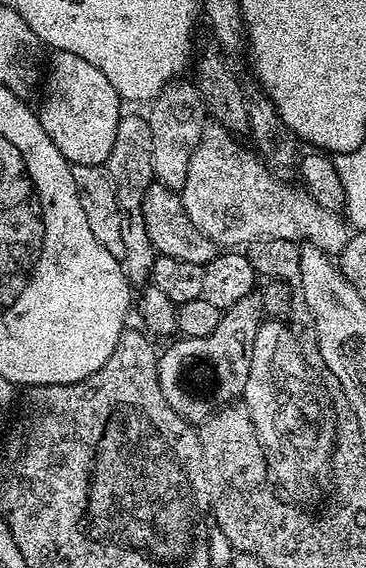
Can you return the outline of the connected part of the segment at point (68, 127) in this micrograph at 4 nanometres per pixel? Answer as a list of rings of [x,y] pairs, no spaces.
[[[52,51],[51,57],[52,64],[46,67],[48,92],[44,95],[44,104],[38,107],[42,129],[46,129],[46,137],[54,141],[58,153],[73,167],[105,166],[110,149],[114,149],[114,133],[118,133],[122,114],[120,94],[106,81],[102,69],[94,69],[83,57],[65,51]]]

